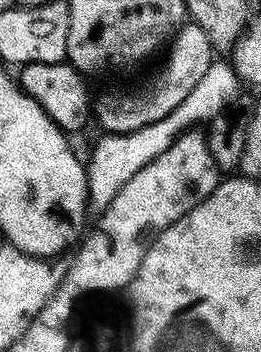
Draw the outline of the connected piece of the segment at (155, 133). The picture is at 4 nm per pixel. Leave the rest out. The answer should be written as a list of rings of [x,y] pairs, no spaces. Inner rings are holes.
[[[224,59],[213,60],[210,71],[206,71],[206,75],[198,79],[194,91],[190,91],[190,95],[186,95],[186,99],[182,99],[182,103],[178,103],[178,107],[174,107],[170,115],[138,131],[104,135],[104,138],[92,149],[92,162],[89,160],[86,165],[91,204],[95,208],[97,205],[97,210],[102,211],[110,203],[110,199],[114,199],[114,195],[118,195],[118,191],[122,191],[122,187],[130,183],[130,179],[134,179],[134,175],[138,175],[142,167],[146,167],[146,163],[158,159],[158,155],[162,155],[162,151],[172,146],[180,134],[199,126],[196,125],[199,121],[207,123],[213,117],[217,117],[221,109],[237,96],[236,85],[238,86],[238,78],[231,64]]]

